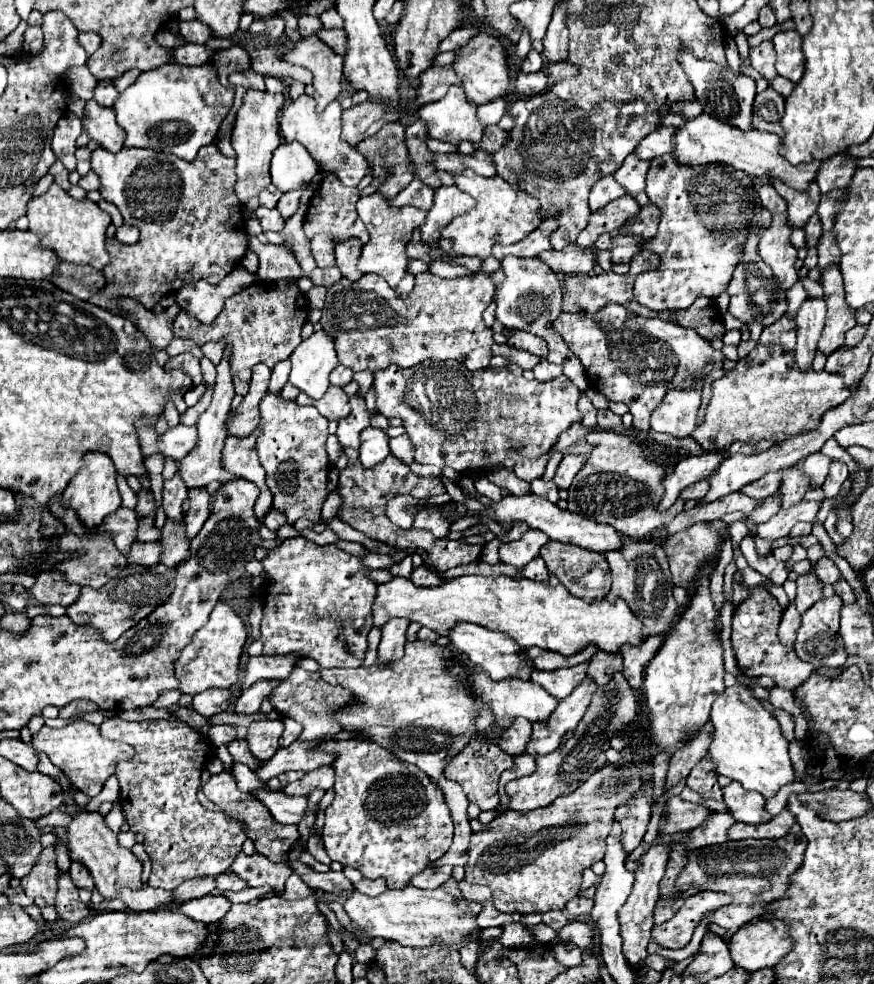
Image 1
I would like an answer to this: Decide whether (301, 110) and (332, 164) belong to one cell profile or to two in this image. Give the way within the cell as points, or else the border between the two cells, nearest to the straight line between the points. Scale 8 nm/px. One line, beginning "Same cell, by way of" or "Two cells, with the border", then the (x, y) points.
Same cell, by way of (319, 137)

